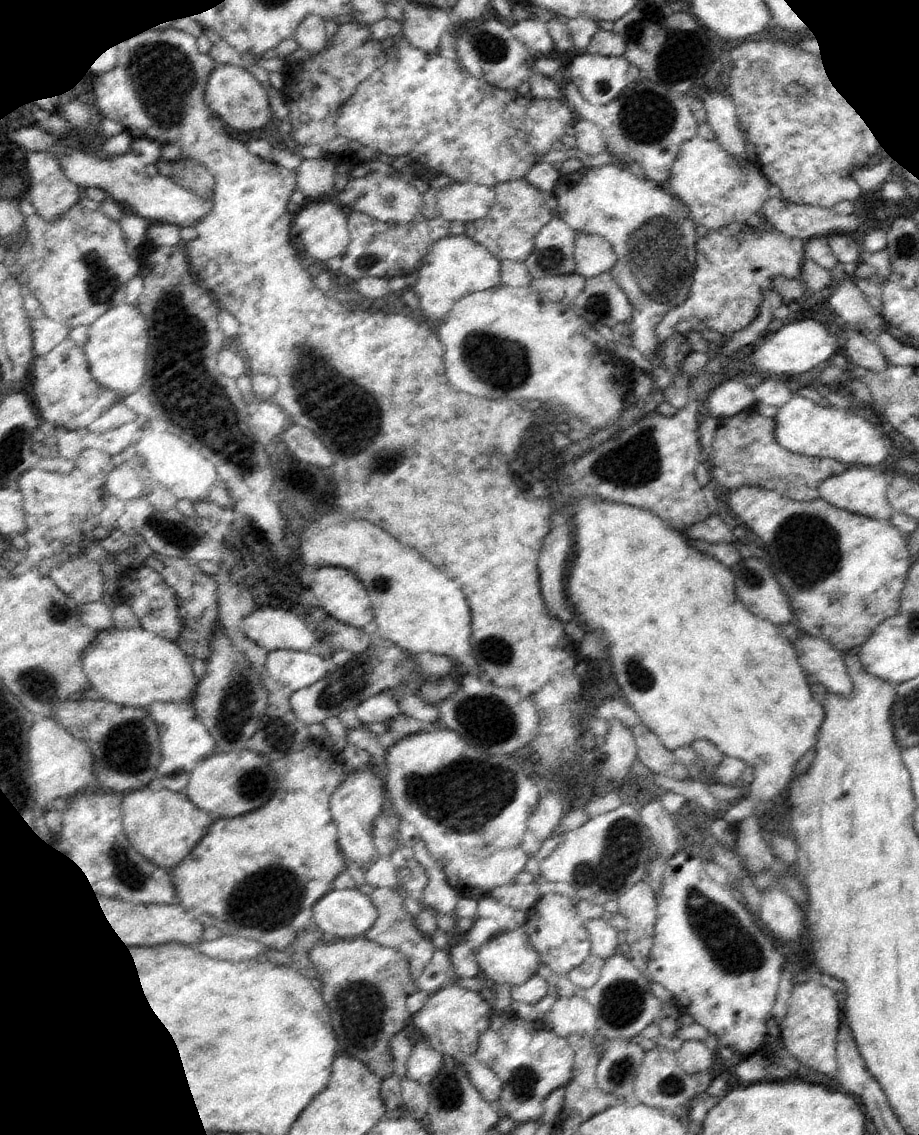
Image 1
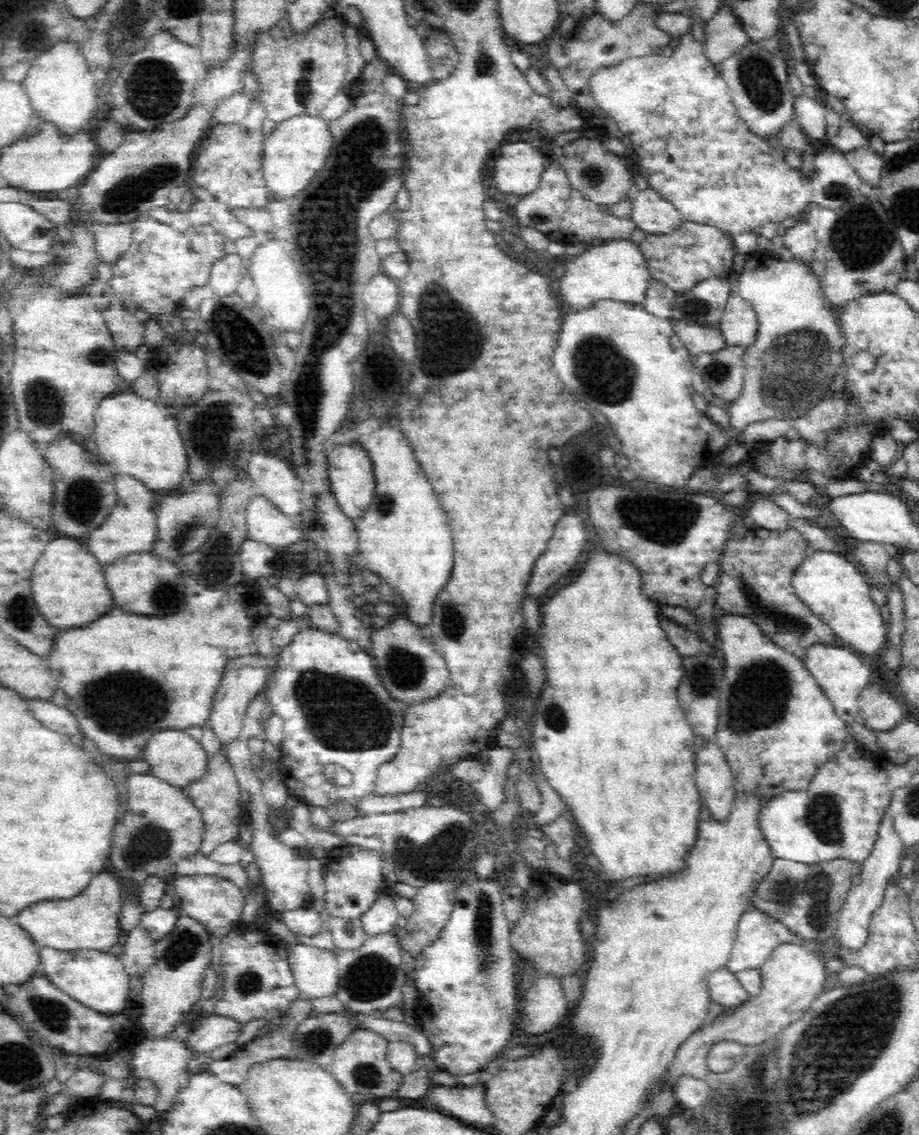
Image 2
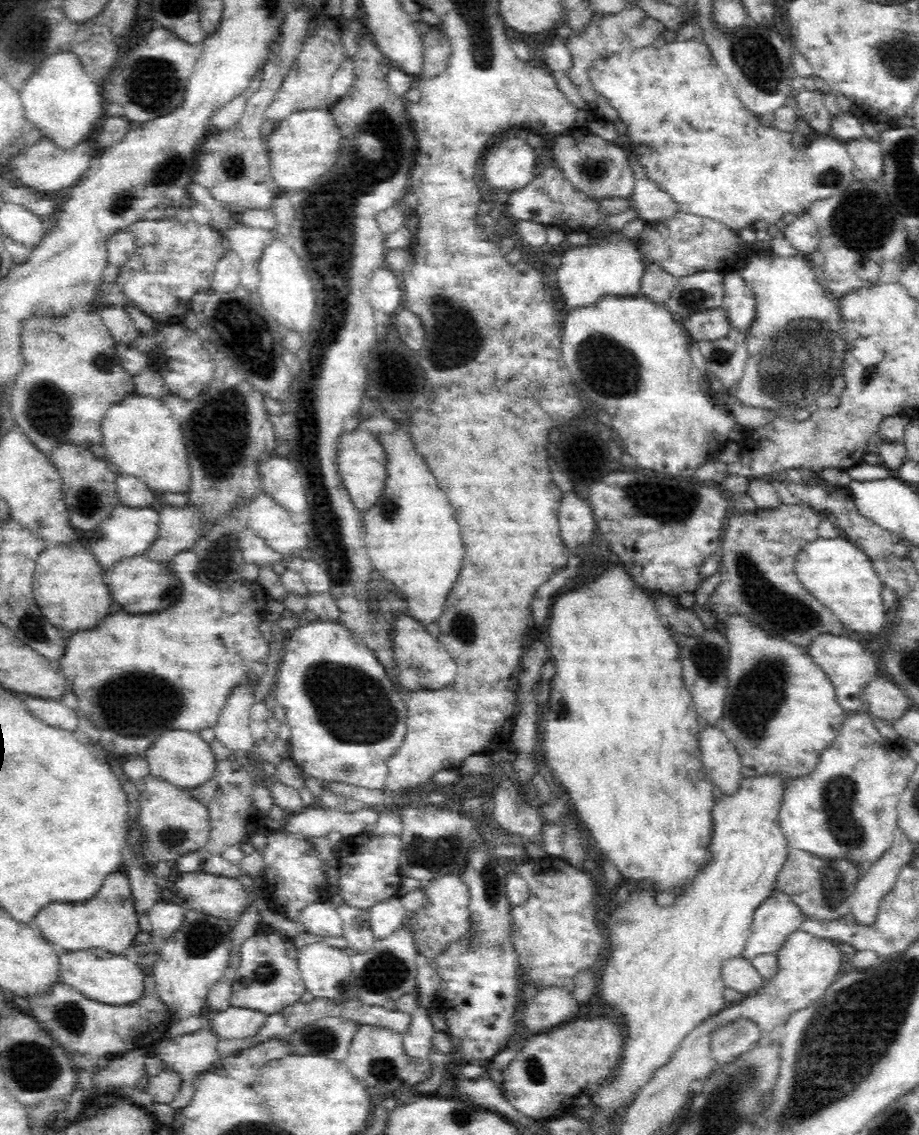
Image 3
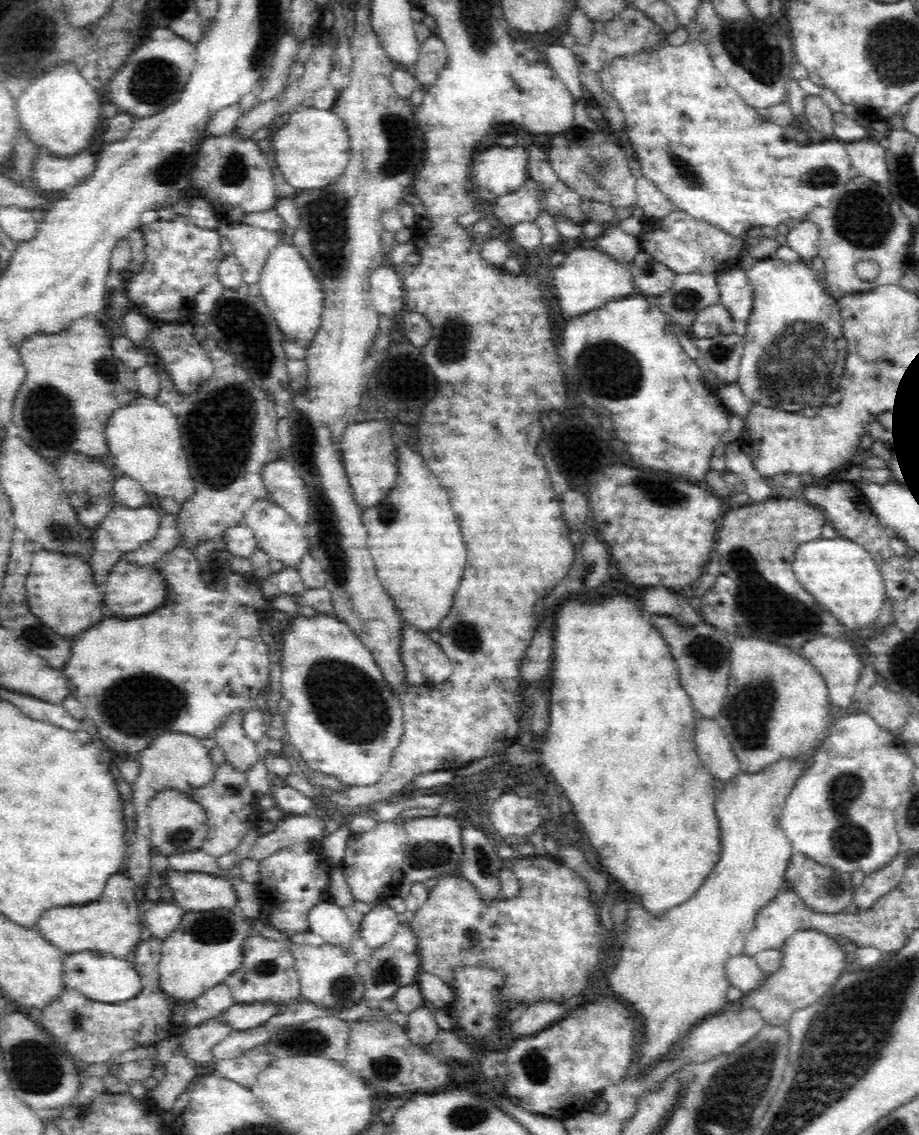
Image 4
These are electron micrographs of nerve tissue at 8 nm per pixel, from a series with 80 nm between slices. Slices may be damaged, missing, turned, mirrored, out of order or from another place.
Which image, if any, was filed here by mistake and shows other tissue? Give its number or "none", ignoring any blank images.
none

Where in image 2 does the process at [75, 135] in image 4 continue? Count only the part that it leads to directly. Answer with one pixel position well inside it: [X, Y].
[60, 82]

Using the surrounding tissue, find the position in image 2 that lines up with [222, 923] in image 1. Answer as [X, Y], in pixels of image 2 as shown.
[71, 697]

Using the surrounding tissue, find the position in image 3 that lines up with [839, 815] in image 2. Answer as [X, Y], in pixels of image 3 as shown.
[849, 802]

